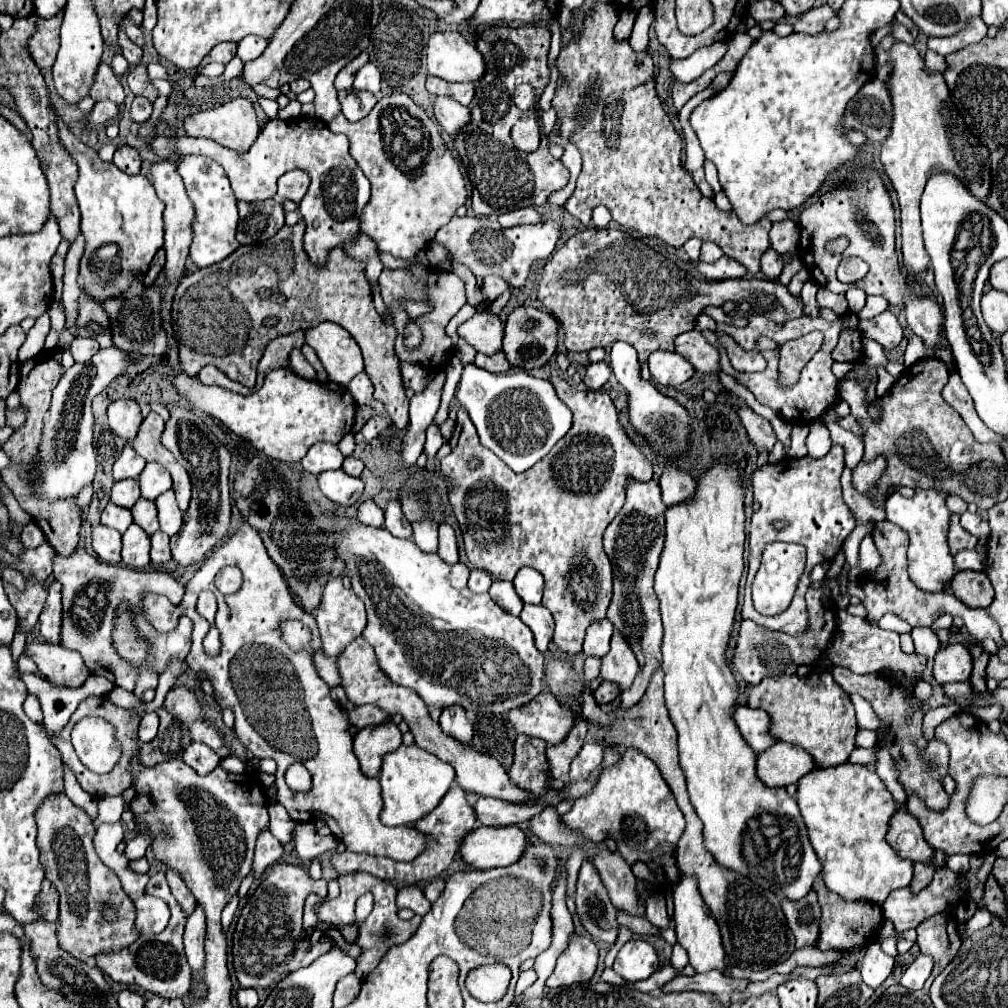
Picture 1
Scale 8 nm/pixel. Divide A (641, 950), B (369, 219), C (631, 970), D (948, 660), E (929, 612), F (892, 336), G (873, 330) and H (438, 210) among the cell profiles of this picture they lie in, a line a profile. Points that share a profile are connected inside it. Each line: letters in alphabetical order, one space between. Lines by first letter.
A C
B H
D
E
F G

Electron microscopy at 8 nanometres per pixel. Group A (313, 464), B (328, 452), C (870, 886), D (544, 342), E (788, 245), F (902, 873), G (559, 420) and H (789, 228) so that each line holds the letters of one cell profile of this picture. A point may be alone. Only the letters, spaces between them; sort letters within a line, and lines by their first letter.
A B
C F
D
E H
G

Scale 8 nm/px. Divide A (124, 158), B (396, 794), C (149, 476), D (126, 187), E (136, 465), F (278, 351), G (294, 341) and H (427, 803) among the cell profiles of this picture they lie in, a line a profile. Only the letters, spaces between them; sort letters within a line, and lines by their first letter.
A
B H
C
D
E
F G

